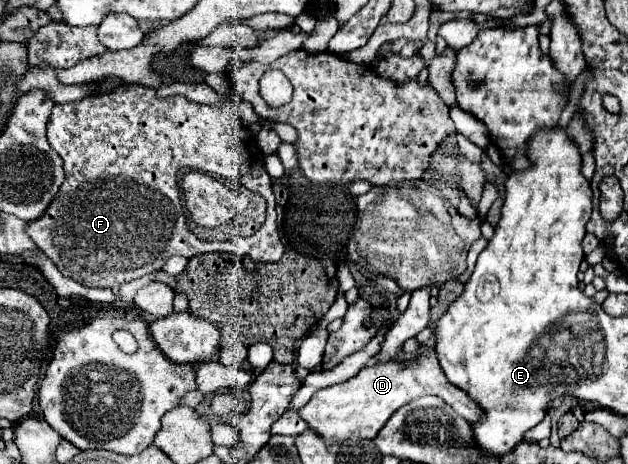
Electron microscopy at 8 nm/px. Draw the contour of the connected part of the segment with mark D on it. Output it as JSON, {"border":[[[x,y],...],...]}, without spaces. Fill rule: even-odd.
{"border":[[[424,347],[412,359],[392,359],[390,363],[376,363],[364,367],[356,377],[318,391],[304,407],[300,407],[300,417],[308,423],[310,429],[314,429],[324,439],[374,439],[398,407],[422,395],[442,397],[454,411],[458,411],[458,415],[462,415],[472,425],[480,423],[486,417],[486,411],[482,411],[478,403],[470,399],[470,395],[466,395],[462,389],[454,387],[446,379],[438,363],[438,355],[434,353],[434,347]]]}

